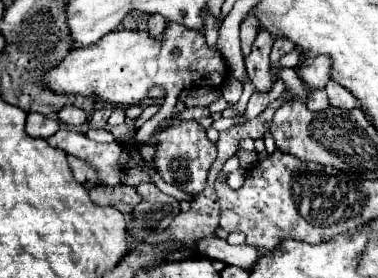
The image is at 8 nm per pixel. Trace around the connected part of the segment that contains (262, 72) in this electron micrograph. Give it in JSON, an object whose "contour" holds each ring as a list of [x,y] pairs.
{"contour":[[[264,29],[258,31],[252,51],[246,57],[246,71],[248,71],[248,77],[252,79],[256,91],[268,91],[272,87],[272,73],[270,73],[268,55],[270,55],[274,41],[276,41],[276,37],[270,37],[270,33],[266,33]]]}

